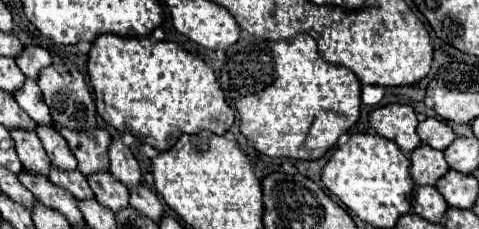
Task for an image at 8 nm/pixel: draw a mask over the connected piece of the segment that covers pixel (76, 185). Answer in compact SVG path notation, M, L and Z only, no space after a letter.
M52 168L50 180L52 180L52 184L68 190L76 200L92 200L94 198L92 188L88 186L86 178L78 170L74 170L74 172L60 172L60 170Z

